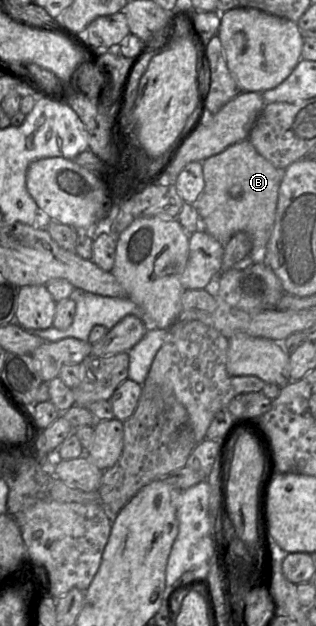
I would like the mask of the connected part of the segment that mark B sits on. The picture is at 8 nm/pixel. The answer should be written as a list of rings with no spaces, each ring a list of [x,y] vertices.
[[[248,139],[237,142],[227,147],[223,152],[205,159],[204,161],[202,161],[202,169],[203,169],[204,182],[205,182],[204,190],[201,193],[201,195],[198,197],[198,199],[191,205],[193,205],[196,208],[200,218],[204,222],[205,232],[213,236],[215,239],[221,242],[224,246],[236,233],[246,232],[251,236],[251,239],[252,239],[252,250],[249,253],[249,256],[254,261],[255,256],[257,256],[259,253],[264,252],[264,257],[265,257],[265,249],[271,237],[271,234],[273,231],[273,225],[275,222],[277,202],[278,202],[278,196],[279,196],[279,188],[280,188],[281,181],[283,179],[284,170],[280,170],[276,168],[271,162],[269,162],[262,155],[260,155]]]

